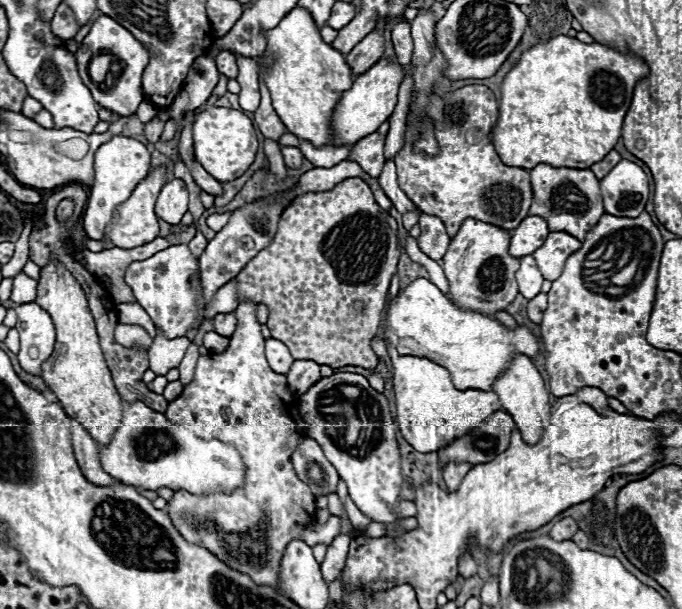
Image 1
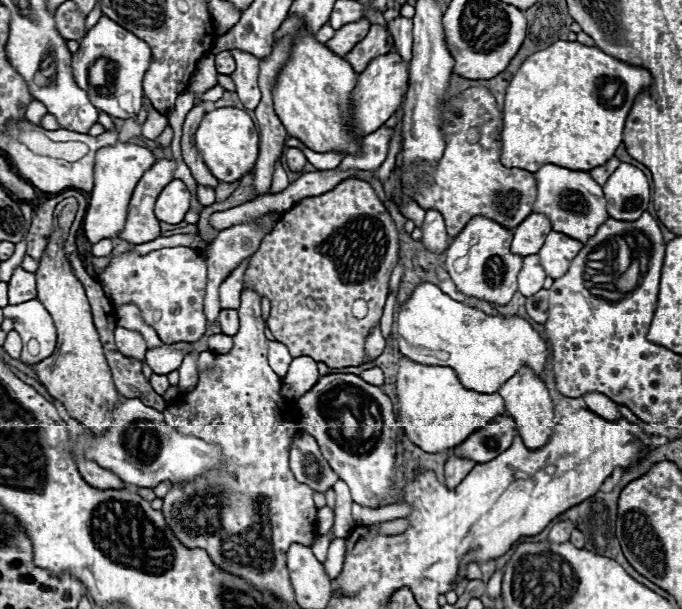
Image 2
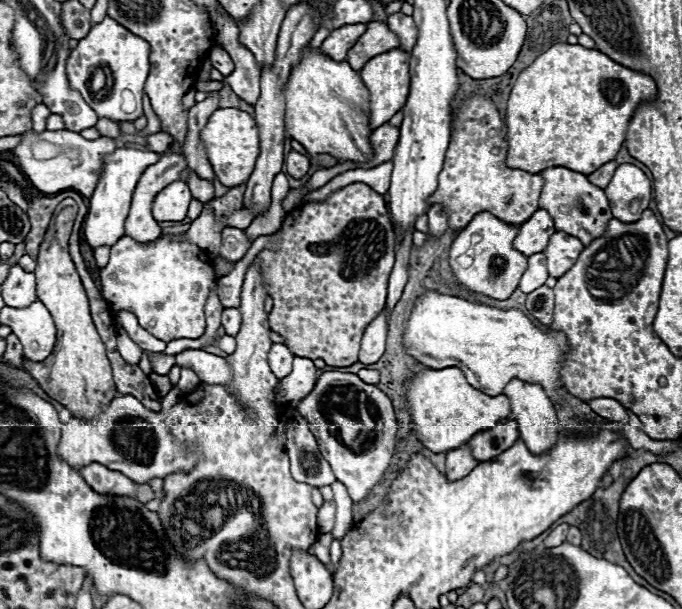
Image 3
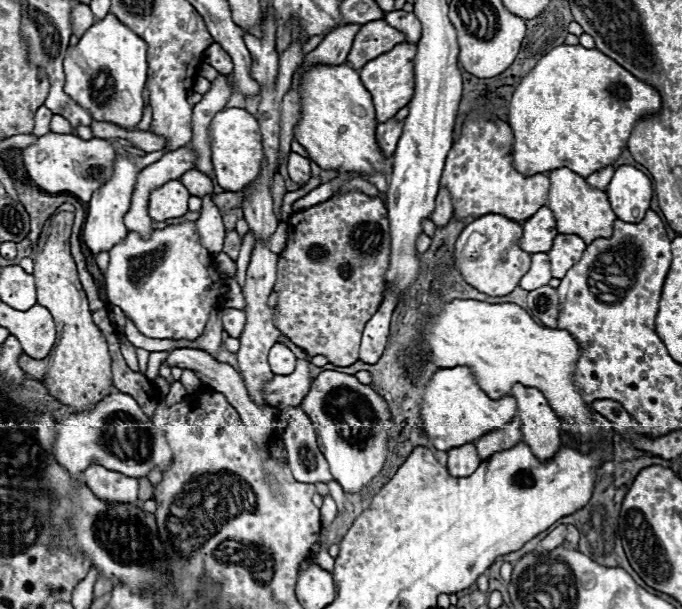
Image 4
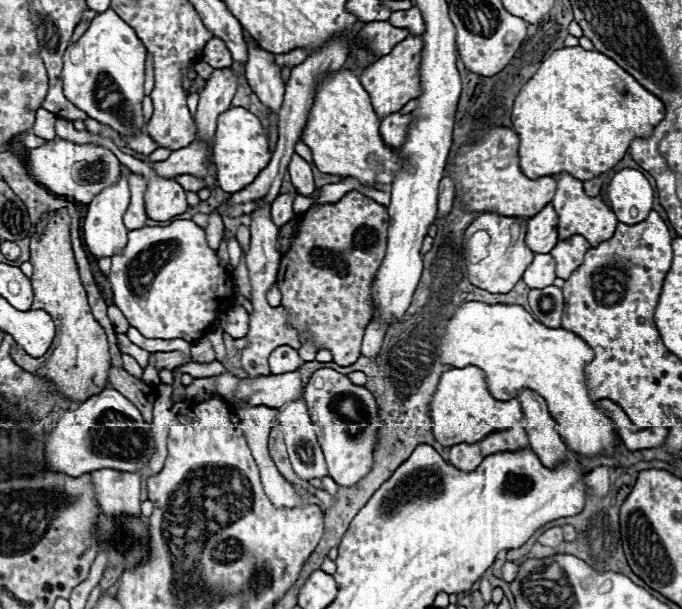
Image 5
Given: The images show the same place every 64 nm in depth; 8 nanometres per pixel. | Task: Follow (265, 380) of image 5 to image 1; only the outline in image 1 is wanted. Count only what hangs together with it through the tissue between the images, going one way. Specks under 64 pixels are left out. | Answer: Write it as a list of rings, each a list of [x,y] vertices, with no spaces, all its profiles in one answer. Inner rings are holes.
[[[296,360],[286,378],[292,394],[300,396],[304,390],[308,390],[308,386],[312,386],[312,382],[320,380],[320,366],[312,360]]]

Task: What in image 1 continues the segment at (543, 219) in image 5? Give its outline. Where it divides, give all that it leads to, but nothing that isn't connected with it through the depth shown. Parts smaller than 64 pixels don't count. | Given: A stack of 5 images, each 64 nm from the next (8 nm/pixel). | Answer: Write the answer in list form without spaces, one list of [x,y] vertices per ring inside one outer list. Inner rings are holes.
[[[528,216],[520,222],[518,228],[512,230],[510,238],[510,254],[514,258],[522,258],[532,254],[532,250],[538,250],[544,244],[544,238],[550,234],[548,224],[538,216]]]

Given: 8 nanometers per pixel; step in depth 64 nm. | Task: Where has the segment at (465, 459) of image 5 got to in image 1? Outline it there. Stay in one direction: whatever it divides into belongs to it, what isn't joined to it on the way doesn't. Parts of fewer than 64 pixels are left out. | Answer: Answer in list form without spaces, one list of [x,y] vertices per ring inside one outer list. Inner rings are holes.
[[[450,464],[450,466],[446,466],[444,482],[446,482],[448,492],[456,492],[458,490],[458,486],[462,484],[462,480],[468,474],[470,468],[472,468],[472,464]]]

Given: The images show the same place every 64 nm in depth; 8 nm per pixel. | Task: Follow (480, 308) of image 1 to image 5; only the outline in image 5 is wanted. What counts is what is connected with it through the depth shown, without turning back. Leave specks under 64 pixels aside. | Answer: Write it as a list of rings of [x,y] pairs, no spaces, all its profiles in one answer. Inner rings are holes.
[[[484,212],[484,214],[480,214],[480,216],[466,228],[464,236],[470,238],[470,236],[472,236],[474,232],[478,232],[478,230],[486,230],[486,232],[490,234],[488,256],[486,256],[484,260],[476,262],[476,264],[466,262],[468,280],[470,280],[474,286],[478,286],[478,288],[482,288],[482,290],[486,290],[486,292],[490,292],[490,294],[506,294],[506,292],[510,292],[510,290],[514,288],[514,284],[516,284],[518,280],[522,280],[526,268],[532,264],[532,254],[534,254],[534,252],[524,246],[526,220],[524,220],[524,218],[500,216],[500,214],[496,214],[496,212]],[[514,224],[520,226],[520,234],[518,234],[516,240],[512,238],[512,232],[510,232],[510,228],[512,228]]]

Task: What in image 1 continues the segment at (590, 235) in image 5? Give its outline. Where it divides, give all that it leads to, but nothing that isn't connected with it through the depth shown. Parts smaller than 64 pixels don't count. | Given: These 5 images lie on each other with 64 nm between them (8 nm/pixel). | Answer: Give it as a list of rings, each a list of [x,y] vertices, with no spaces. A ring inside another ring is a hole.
[[[538,164],[530,170],[530,182],[532,206],[528,214],[544,218],[550,230],[568,230],[568,234],[576,234],[576,238],[584,240],[584,234],[600,220],[600,214],[604,214],[598,178],[590,168],[552,168],[548,164]]]

